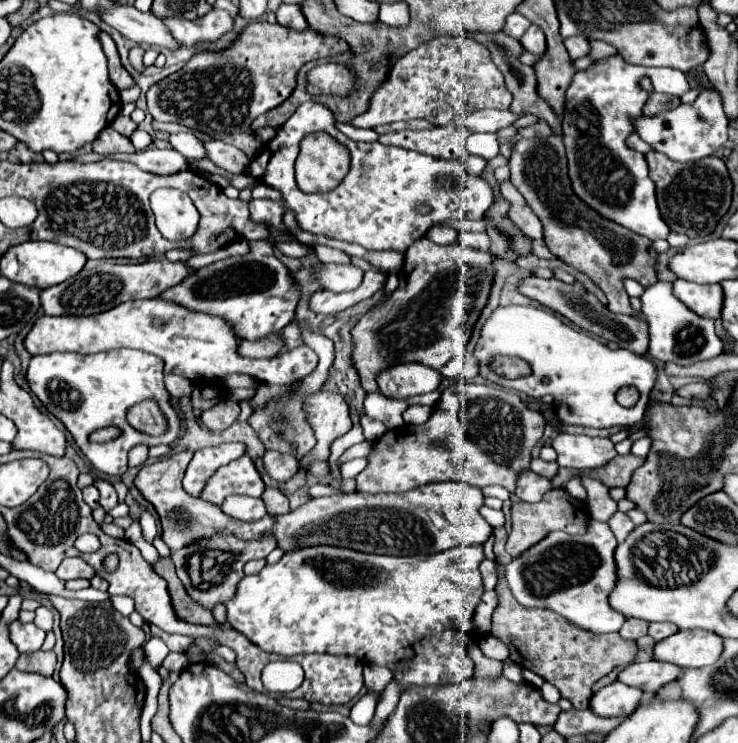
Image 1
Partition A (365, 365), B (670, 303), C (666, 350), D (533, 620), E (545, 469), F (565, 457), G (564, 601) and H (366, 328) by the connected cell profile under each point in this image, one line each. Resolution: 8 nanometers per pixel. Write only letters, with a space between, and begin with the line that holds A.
A H
B C
D
E
F
G

